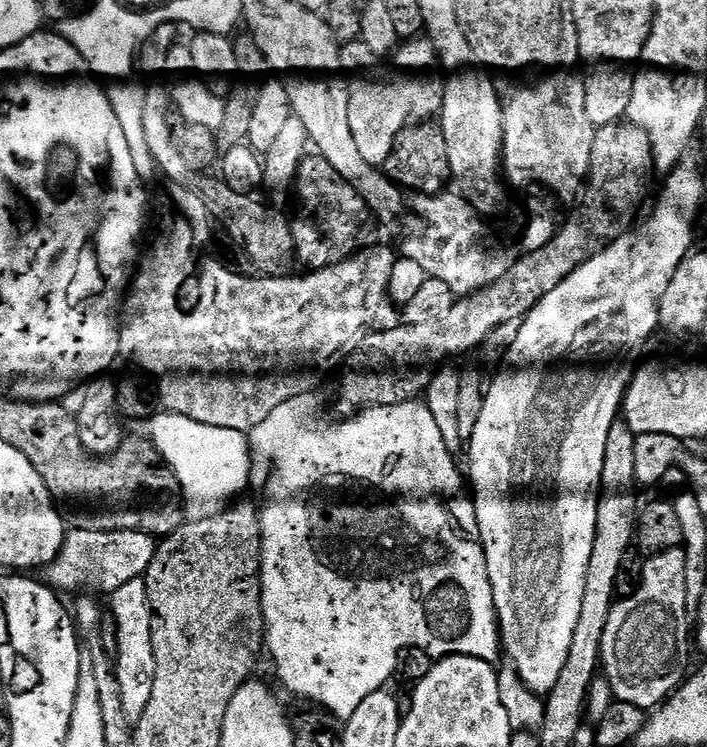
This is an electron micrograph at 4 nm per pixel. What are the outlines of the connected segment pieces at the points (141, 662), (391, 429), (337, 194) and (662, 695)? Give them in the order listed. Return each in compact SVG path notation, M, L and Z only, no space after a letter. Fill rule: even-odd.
M143 579L126 582L111 593L112 608L110 615L118 626L118 638L114 653L114 667L118 678L118 687L122 690L122 710L129 725L134 726L146 714L146 705L150 703L150 694L154 694L154 642L152 641L152 607L148 601L148 587Z
M304 392L298 398L290 398L290 402L282 402L278 410L270 413L270 418L266 422L258 422L258 426L247 433L248 444L251 448L251 479L253 481L264 480L268 476L268 489L264 492L264 508L259 509L260 513L260 601L264 611L264 627L266 629L266 652L272 655L272 660L276 663L276 672L280 675L280 680L293 692L305 701L318 704L322 708L327 708L333 712L342 722L347 722L358 710L358 706L370 694L381 691L384 684L391 676L397 675L396 655L404 648L421 648L426 650L433 658L443 658L446 656L469 656L484 660L490 665L495 665L502 656L502 645L500 643L500 625L496 618L496 607L494 606L494 594L490 586L490 574L486 566L486 554L484 546L480 542L480 527L476 521L476 505L471 499L464 496L456 496L463 488L466 488L466 480L460 477L460 468L456 465L457 457L442 442L442 433L438 431L438 426L434 422L434 414L430 414L427 403L408 400L405 404L395 404L394 406L382 406L381 408L365 408L363 412L351 417L341 419L341 424L320 424L320 400L316 392Z
M308 154L300 164L294 181L294 192L300 195L308 211L291 221L299 263L305 264L305 269L319 270L349 259L357 251L356 243L360 240L364 219L370 216L366 202L354 190L354 186L344 181L342 175L326 162L326 158L319 154Z
M679 547L645 559L644 577L635 592L613 603L600 643L600 668L603 679L611 686L612 695L616 700L645 710L655 709L684 683L689 671L688 644L690 648L690 613L686 602L684 549Z

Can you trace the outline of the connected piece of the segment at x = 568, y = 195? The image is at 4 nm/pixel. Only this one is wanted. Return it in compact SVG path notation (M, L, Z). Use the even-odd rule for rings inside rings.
M552 76L533 88L520 88L512 97L503 101L502 130L504 139L508 142L508 161L502 164L502 168L512 168L512 177L507 180L516 190L524 190L529 186L541 184L549 188L556 196L564 200L575 201L581 195L588 179L590 170L590 149L594 146L594 134L596 127L590 122L584 105L584 81L577 76Z

